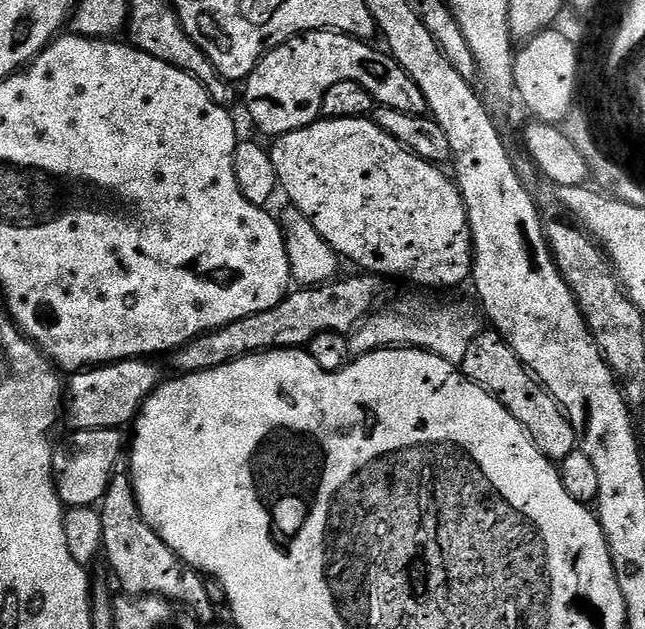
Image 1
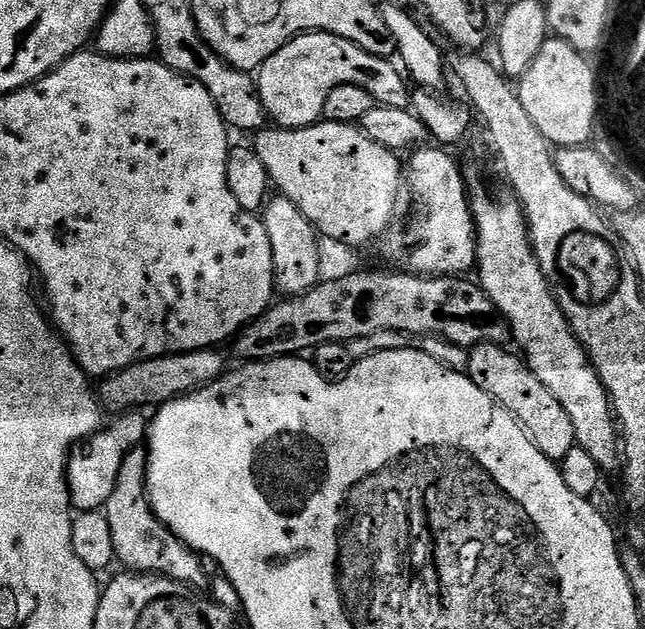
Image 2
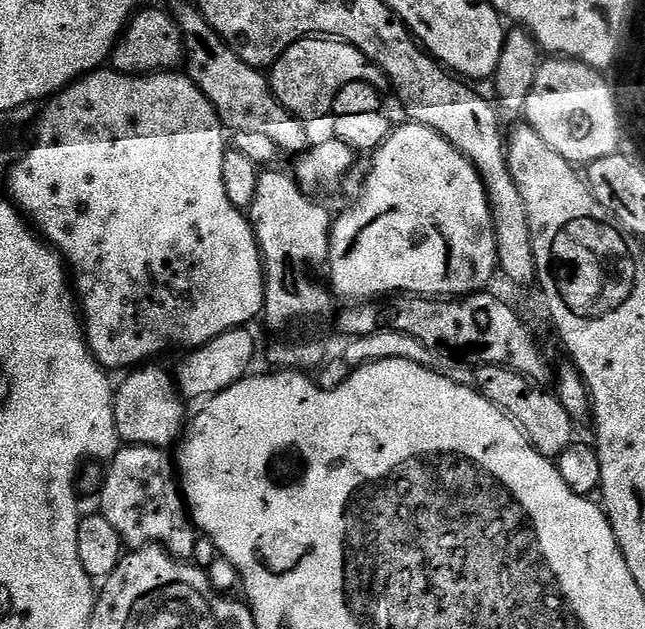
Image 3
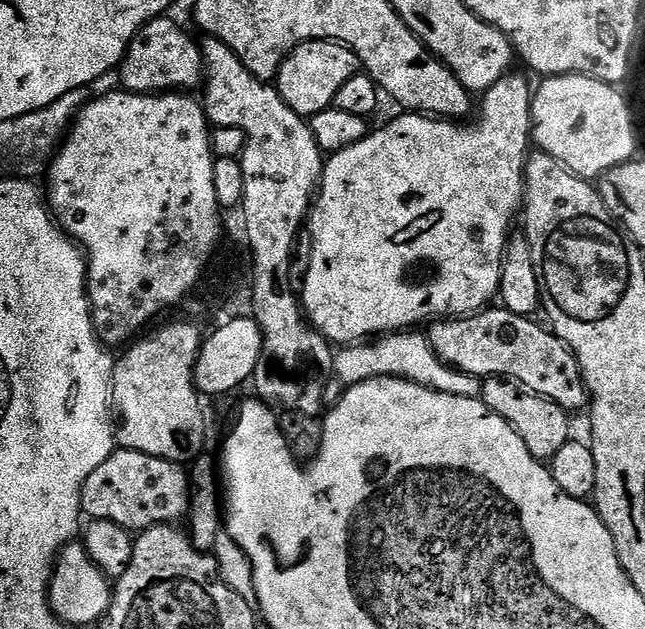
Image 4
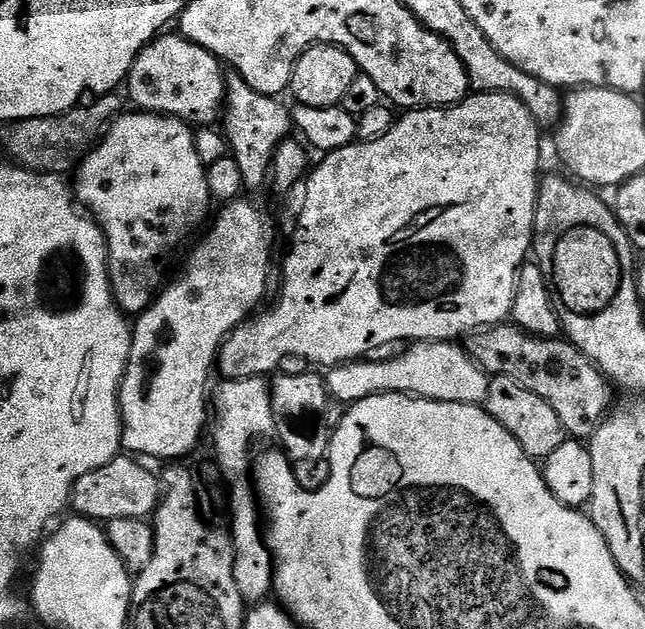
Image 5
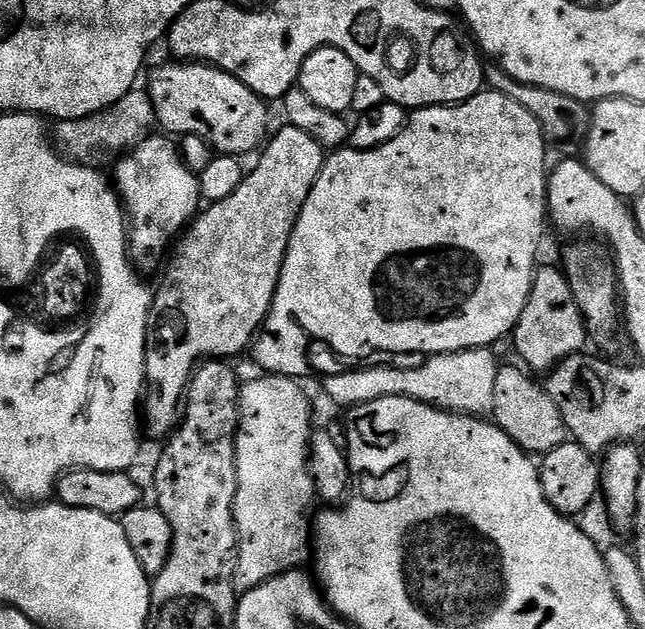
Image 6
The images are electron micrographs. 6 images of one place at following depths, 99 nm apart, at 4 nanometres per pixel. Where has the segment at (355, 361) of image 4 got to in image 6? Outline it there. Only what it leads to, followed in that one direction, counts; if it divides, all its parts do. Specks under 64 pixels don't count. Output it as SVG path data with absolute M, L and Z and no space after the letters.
M471 348L469 352L447 352L441 356L427 357L417 368L364 368L353 376L332 376L325 382L324 388L328 396L336 404L355 406L377 400L383 396L409 396L412 400L421 400L423 404L431 404L433 408L445 412L454 412L465 416L484 418L494 406L494 378L498 361L492 357L492 348Z

